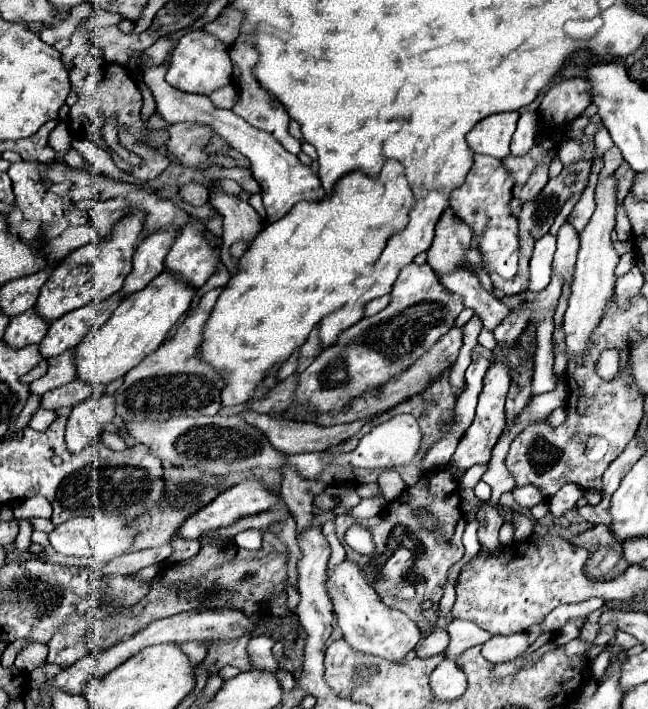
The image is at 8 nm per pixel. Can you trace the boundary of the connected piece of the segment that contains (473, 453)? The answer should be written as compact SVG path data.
M497 358L495 364L489 366L485 378L483 378L483 390L479 394L479 404L477 404L477 414L475 414L475 420L473 424L467 428L465 436L459 440L459 446L451 458L451 464L453 466L459 466L459 468L471 468L475 464L483 464L483 462L489 462L491 458L491 450L497 442L497 438L501 436L503 428L505 428L505 412L503 412L503 406L505 406L505 398L507 398L507 392L509 392L509 374L507 374L507 366L505 366L505 360Z

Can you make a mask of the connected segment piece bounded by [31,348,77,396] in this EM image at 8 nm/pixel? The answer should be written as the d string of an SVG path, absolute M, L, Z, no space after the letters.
M73 348L59 356L53 356L49 360L47 374L31 384L31 394L43 396L45 392L49 392L57 386L63 386L75 378L77 378L77 366L75 366L75 348Z

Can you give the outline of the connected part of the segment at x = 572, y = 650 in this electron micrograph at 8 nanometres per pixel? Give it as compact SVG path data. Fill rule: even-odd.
M579 638L571 640L564 648L566 655L569 657L585 654L587 651L587 645L579 640Z

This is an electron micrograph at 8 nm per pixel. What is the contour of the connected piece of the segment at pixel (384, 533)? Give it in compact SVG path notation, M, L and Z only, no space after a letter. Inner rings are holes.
M439 470L439 472L427 474L425 478L421 478L421 482L417 482L413 488L407 488L399 496L399 500L389 504L379 516L359 520L359 518L345 514L345 516L337 516L335 524L337 524L337 538L341 538L343 546L347 546L343 536L351 524L363 524L373 532L375 554L371 558L367 558L367 556L353 552L347 546L347 558L355 560L361 566L365 578L377 590L383 604L387 600L395 602L395 604L387 604L387 606L405 612L411 620L417 622L417 626L421 630L425 626L437 622L437 604L443 596L449 568L463 558L461 536L463 536L465 524L467 524L467 520L459 508L459 482L447 470ZM423 508L427 508L433 516L437 516L439 528L435 532L427 530L421 524L421 520L417 518L417 512ZM439 512L447 512L447 518L439 516ZM399 600L409 600L411 604L397 604ZM427 600L431 600L433 606L429 610L423 610L421 606Z

